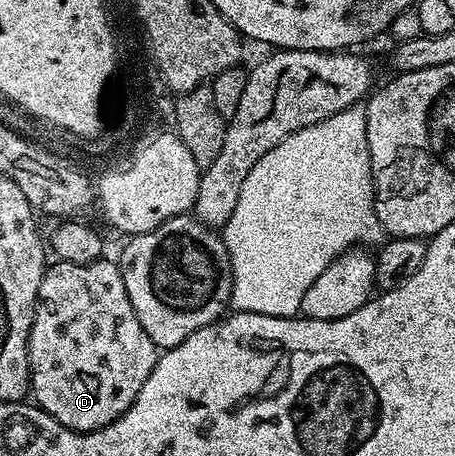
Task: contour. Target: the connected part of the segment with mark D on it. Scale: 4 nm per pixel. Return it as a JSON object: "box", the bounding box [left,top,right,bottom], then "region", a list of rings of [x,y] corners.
{"box":[28,259,160,433],"region":[[[99,259],[92,263],[68,263],[67,261],[55,260],[42,276],[40,291],[38,292],[38,306],[34,312],[32,331],[28,339],[28,355],[30,356],[30,393],[39,409],[44,410],[52,419],[64,423],[64,427],[74,429],[78,433],[91,433],[93,429],[103,429],[108,423],[112,423],[120,415],[132,407],[136,395],[140,395],[140,387],[152,375],[160,356],[158,346],[148,339],[148,331],[140,327],[140,319],[136,319],[136,311],[132,311],[132,299],[128,299],[128,291],[124,287],[122,270],[117,264],[114,265],[107,259]]]}

